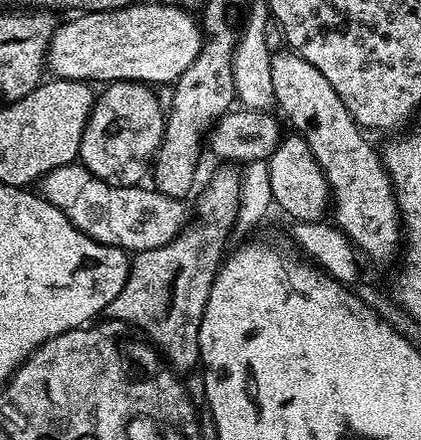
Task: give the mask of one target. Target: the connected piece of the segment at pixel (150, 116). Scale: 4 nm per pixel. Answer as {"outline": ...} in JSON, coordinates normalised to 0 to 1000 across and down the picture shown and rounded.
{"outline":[[[266,186],[249,200],[209,261],[185,364],[235,409],[295,414],[352,352],[354,361],[378,339],[390,316],[392,257],[385,245],[380,255],[380,227],[349,191]]]}

